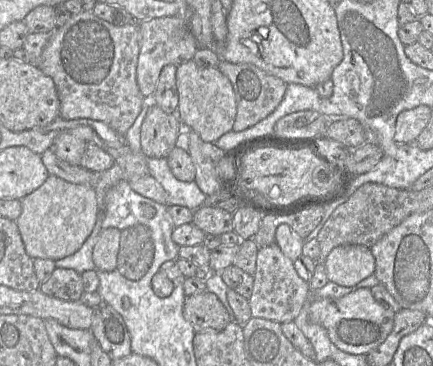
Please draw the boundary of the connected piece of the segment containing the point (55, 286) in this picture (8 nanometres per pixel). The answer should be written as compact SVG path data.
M56 268L40 290L51 297L65 301L79 301L84 293L82 276L73 269Z

